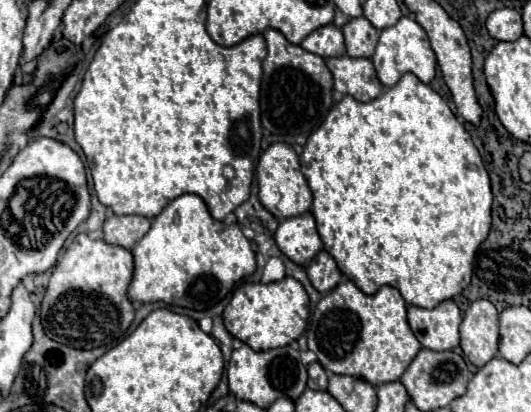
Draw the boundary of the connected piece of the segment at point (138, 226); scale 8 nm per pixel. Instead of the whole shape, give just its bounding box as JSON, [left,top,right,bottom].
[104,214,150,248]

